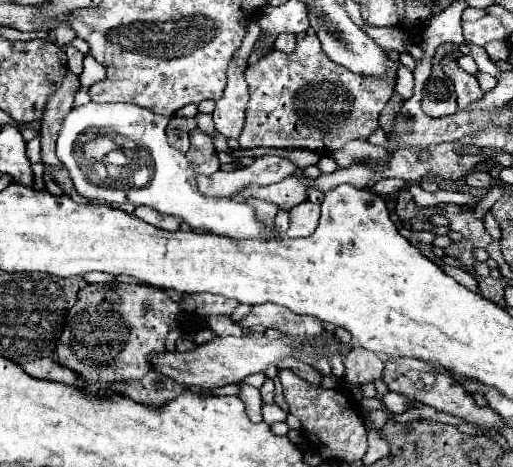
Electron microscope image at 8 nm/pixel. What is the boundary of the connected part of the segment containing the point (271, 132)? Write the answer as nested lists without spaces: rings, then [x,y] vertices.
[[[305,36],[297,40],[293,52],[271,50],[255,66],[247,66],[245,78],[249,82],[249,102],[245,112],[245,126],[237,138],[243,150],[247,148],[305,148],[319,154],[333,154],[349,140],[367,140],[377,128],[379,112],[393,96],[393,86],[381,86],[373,78],[365,78],[337,66],[325,56],[317,36]]]

